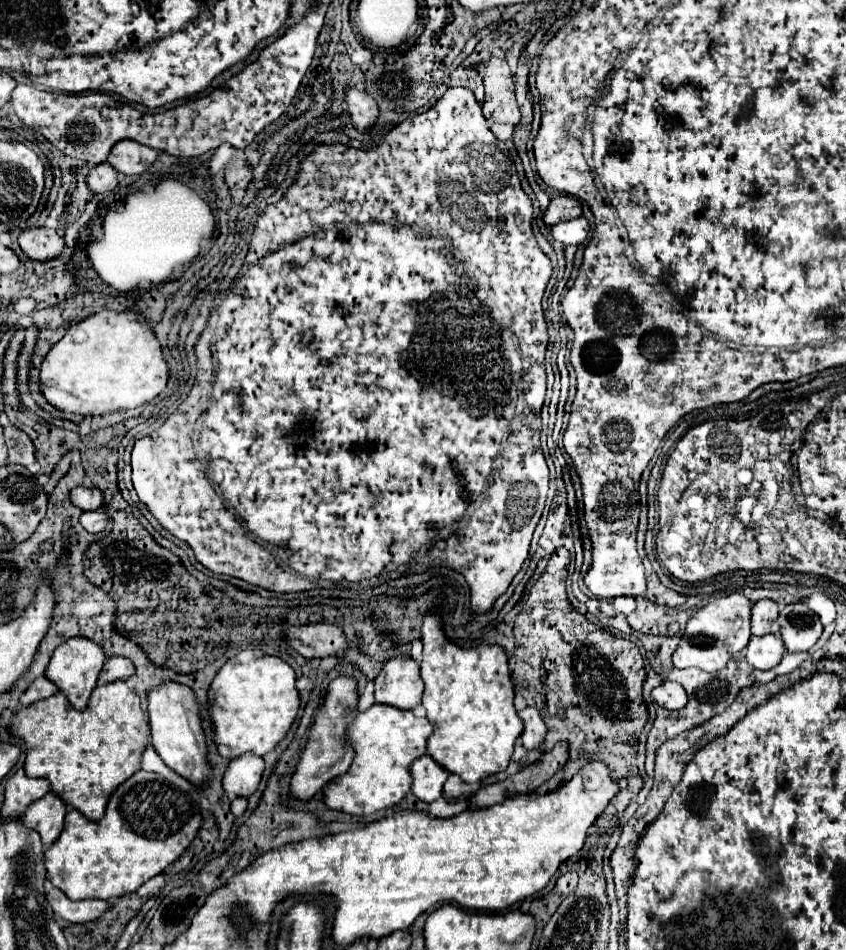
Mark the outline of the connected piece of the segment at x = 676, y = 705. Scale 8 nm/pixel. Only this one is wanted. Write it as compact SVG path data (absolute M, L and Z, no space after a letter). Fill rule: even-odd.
M663 681L659 687L651 691L651 697L665 709L681 709L687 703L685 689L673 681Z

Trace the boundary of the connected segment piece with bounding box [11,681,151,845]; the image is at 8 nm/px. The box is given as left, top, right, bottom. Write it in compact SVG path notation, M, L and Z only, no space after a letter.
M125 681L95 687L85 711L77 711L59 691L21 709L13 717L11 727L15 737L23 739L27 745L27 777L47 777L51 791L59 795L57 797L49 791L47 797L29 805L23 815L25 825L35 829L45 845L53 843L63 831L63 819L69 803L87 819L101 819L111 793L141 769L141 757L151 745L151 733L141 699L125 685Z

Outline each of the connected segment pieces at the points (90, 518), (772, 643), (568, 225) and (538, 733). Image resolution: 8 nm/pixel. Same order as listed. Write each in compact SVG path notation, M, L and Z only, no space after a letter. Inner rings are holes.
M87 511L87 513L81 515L81 525L89 533L101 533L101 531L105 531L107 523L109 523L109 517L103 511Z
M763 635L751 637L749 645L745 647L745 659L755 669L771 669L775 667L785 653L785 645L777 635Z
M585 217L571 219L565 223L559 223L551 229L555 241L561 241L563 245L581 245L589 235L589 223Z
M525 707L523 711L519 711L519 717L523 719L525 723L525 729L521 733L521 739L523 739L523 747L525 749L535 749L539 747L543 741L545 741L545 733L547 733L547 727L539 715L537 709L533 707Z

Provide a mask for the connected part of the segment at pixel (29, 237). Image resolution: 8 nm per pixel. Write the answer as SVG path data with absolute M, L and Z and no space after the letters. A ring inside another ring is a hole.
M41 227L41 229L23 231L23 235L19 237L19 247L23 249L23 253L29 259L45 263L45 261L51 261L63 253L65 241L55 229Z

